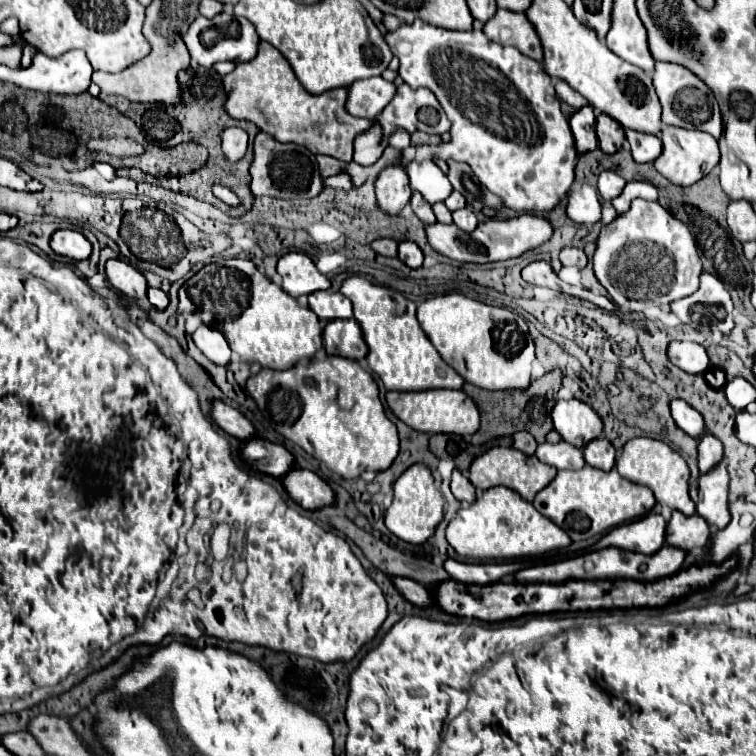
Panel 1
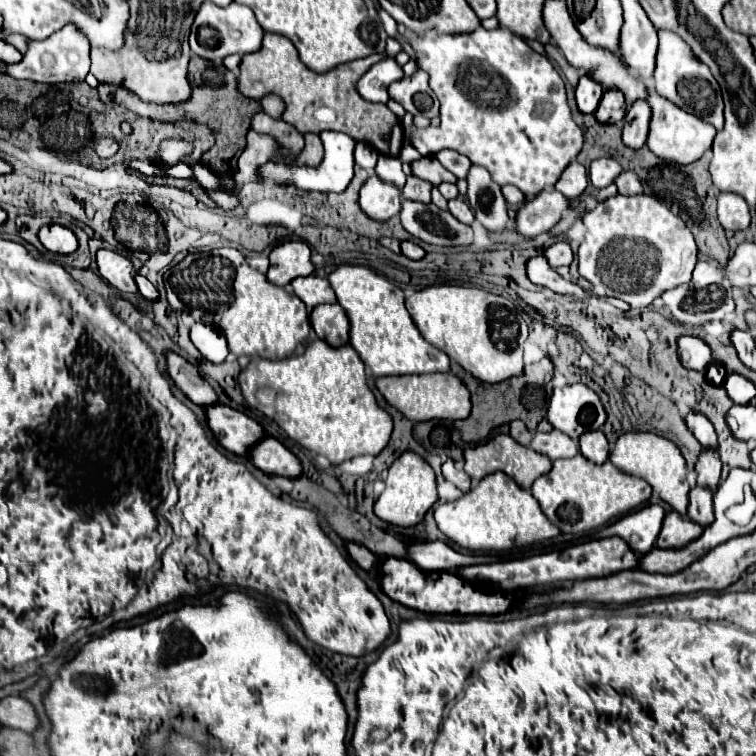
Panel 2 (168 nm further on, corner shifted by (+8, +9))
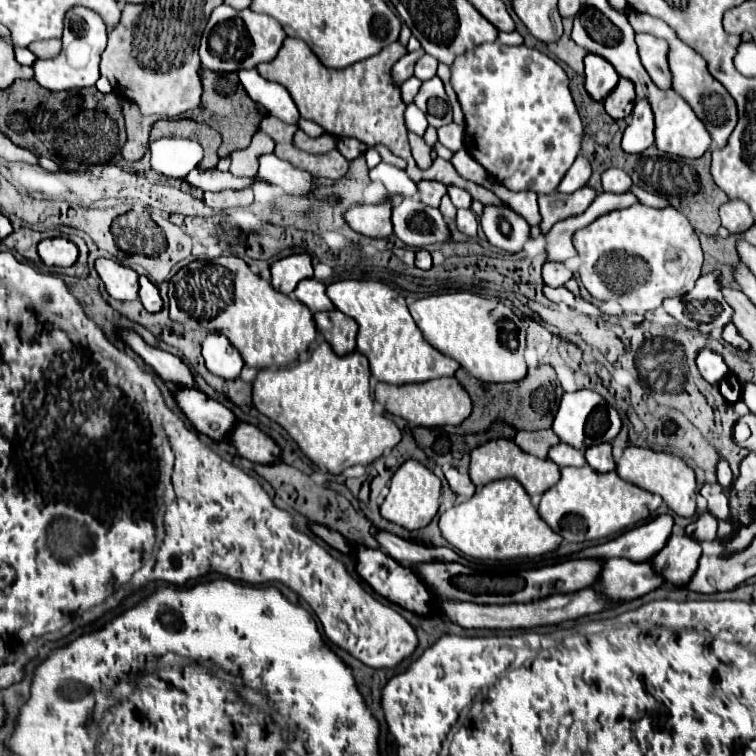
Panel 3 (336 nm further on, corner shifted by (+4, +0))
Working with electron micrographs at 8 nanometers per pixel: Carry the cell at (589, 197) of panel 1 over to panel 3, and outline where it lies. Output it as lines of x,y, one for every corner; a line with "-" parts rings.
579,155
579,157
575,159
575,163
571,165
571,169
567,171
567,175
563,177
563,181
559,183
557,191
571,195
571,193
575,193
577,189
585,187
585,185
587,185
587,181
589,181
589,177
591,177
589,161
587,161
585,157
581,157
581,155

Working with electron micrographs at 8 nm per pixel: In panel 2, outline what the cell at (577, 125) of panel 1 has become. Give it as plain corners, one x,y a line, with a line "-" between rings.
589,74
581,76
581,80
577,84
577,106
579,106
579,110
585,114
595,112
601,96
603,96
603,86
599,82
593,82
593,78
589,78

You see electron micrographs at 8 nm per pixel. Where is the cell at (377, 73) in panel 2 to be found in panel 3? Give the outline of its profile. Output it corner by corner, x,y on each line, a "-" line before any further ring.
407,53
393,65
391,79
393,79
395,87
401,87
413,75
413,65
417,59
419,59
419,53

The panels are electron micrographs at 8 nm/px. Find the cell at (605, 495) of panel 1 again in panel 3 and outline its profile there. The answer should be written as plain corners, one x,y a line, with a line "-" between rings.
583,465
561,469
559,483
545,491
541,497
539,515
565,541
579,543
605,539
619,531
625,531
645,521
659,505
661,505
659,495
623,481
615,471
597,473
589,465

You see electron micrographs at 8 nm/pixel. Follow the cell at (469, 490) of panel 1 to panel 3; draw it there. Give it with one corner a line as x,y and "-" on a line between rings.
451,467
451,469
445,471
445,477
447,477
447,481
449,481
449,487
451,487
457,495
469,499
469,497
475,493
475,485
471,483
471,479
469,479
467,473
461,473
459,469
453,469
453,467

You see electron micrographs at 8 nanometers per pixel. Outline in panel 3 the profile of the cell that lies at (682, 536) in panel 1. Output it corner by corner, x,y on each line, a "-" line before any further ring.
671,535
651,563
665,577
667,585
685,585
697,571
699,557
699,541
691,539
689,535

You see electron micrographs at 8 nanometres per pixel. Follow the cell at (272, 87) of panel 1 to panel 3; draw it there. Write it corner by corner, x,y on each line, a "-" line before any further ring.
287,37
283,41
277,57
269,63
257,65
257,71
261,77
283,85
289,91
291,99
295,101
301,117
321,125
329,135
349,135
349,137
359,139
367,147
385,145
393,155
405,159
407,175
415,183
419,183
423,179
431,179
431,181
439,181
443,185
461,187
473,199
479,199
481,203
499,203
499,199
491,191
461,179
455,173
453,165
445,159
437,157
435,165
431,165
425,171
421,171
415,165
411,151
409,151
408,130
403,121
405,105
401,101
399,89
391,85
391,75
389,75
393,63
397,63
397,59
403,57
405,53
407,53
405,47
401,47
399,43
391,43
389,47
385,47
385,51
377,53
375,57
369,57
361,63
355,63
355,65
349,65
349,67
337,71
337,69
323,67
319,63
319,59
313,55
313,51
309,51
309,45
305,45
305,41

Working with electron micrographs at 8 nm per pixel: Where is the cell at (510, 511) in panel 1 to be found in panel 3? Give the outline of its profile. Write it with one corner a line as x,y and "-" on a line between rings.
515,479
493,481
477,489
471,499
453,505
439,517
439,529
451,547
473,559
537,557
555,551
561,543
561,535
539,517
537,507
531,505
529,495

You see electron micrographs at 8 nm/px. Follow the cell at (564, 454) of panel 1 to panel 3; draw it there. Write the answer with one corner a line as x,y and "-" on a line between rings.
559,443
555,447
549,449
547,457
557,463
559,467
567,467
567,465
573,465
573,467
581,467
585,465
585,457
583,457
583,451
581,449
575,449
567,443

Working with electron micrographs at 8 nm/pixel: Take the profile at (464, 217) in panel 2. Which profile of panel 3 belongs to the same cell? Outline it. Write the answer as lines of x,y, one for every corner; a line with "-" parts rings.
459,209
457,211
457,227
459,227
459,231
463,231
463,233
467,233
471,237
477,235
479,223
477,223
475,213
471,209

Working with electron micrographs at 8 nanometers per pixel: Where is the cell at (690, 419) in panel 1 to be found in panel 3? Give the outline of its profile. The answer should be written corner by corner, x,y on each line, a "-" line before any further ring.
719,457
719,463
717,463
717,481
719,481
719,485
725,487
725,491
729,491
731,479
733,479
733,475
731,475
729,463
723,457

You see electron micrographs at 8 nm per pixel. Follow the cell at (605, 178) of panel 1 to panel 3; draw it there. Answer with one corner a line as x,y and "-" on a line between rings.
611,167
611,169
603,171
601,173
601,183
603,183
603,191
609,191
609,193
625,193
633,185
629,175
625,171
617,169
617,167

